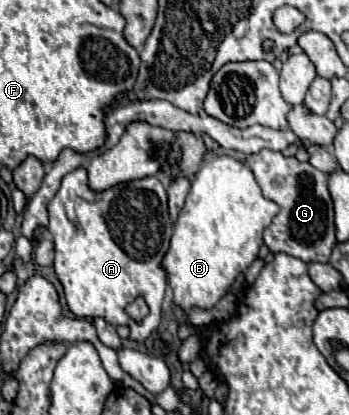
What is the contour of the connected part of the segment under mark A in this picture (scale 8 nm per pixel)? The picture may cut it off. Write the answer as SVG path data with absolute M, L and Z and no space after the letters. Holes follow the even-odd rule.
M75 169L71 171L69 175L65 175L65 179L61 181L61 187L57 191L57 195L51 199L49 203L49 233L53 235L53 243L55 243L55 275L57 279L61 281L63 285L63 291L65 291L65 299L67 299L67 307L69 311L79 317L79 319L95 319L95 317L103 317L105 321L109 321L111 325L129 325L131 329L131 337L129 339L135 339L135 341L145 341L149 337L149 331L155 331L157 325L159 325L159 319L161 319L161 303L163 303L163 295L165 295L165 289L167 289L167 271L163 269L163 257L167 255L169 251L169 245L171 245L171 235L173 235L173 223L171 223L171 217L167 213L167 193L165 193L165 187L163 183L157 179L157 177L145 177L145 179L139 179L139 181L133 181L133 185L115 185L113 189L107 189L103 193L95 193L89 189L87 185L87 171L85 169ZM137 297L143 297L145 303L149 305L149 315L137 323L131 319L131 315L125 311L129 303L133 303Z

